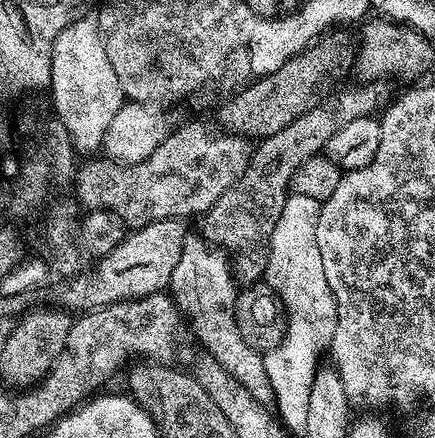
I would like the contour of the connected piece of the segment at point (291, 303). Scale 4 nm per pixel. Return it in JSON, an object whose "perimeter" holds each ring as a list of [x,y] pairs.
{"perimeter":[[[288,194],[285,209],[273,225],[273,237],[269,249],[269,261],[265,282],[279,295],[287,308],[287,322],[327,323],[334,329],[337,325],[337,301],[325,281],[325,265],[321,265],[321,249],[317,249],[317,217],[319,202],[313,197]]]}

